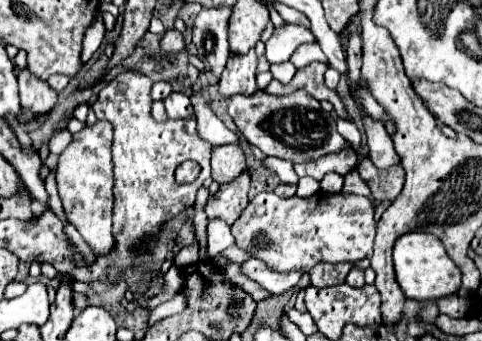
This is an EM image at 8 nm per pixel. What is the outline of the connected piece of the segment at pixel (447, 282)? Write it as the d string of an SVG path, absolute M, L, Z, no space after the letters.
M406 233L394 243L394 269L400 289L408 299L436 301L438 297L452 295L460 287L460 269L454 265L454 261L446 255L444 245L436 235L430 233Z

